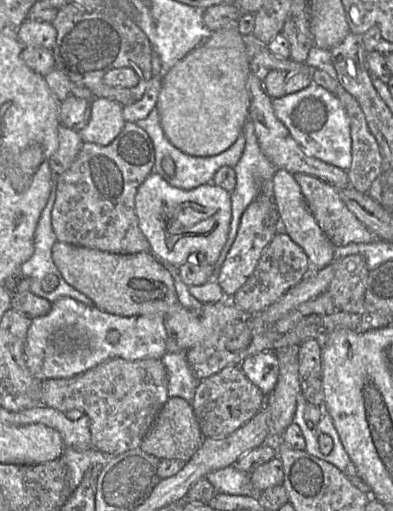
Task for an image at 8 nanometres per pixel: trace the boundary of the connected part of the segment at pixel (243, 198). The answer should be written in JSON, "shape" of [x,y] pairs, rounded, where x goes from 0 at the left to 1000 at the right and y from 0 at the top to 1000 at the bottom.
{"shape":[[[631,231],[618,249],[618,260],[623,266],[623,290],[621,295],[603,317],[603,321],[593,327],[601,341],[601,362],[595,372],[585,378],[588,389],[588,432],[585,446],[580,454],[580,464],[575,476],[560,495],[560,501],[547,521],[547,532],[539,540],[539,546],[552,546],[557,530],[562,526],[565,517],[570,515],[580,493],[585,491],[590,477],[598,470],[601,458],[606,454],[606,444],[611,438],[611,427],[616,423],[618,413],[631,405],[631,401],[662,380],[664,372],[672,368],[677,356],[687,352],[695,354],[695,344],[705,335],[705,329],[690,319],[690,315],[672,303],[664,295],[656,272],[649,262],[646,243]]]}

